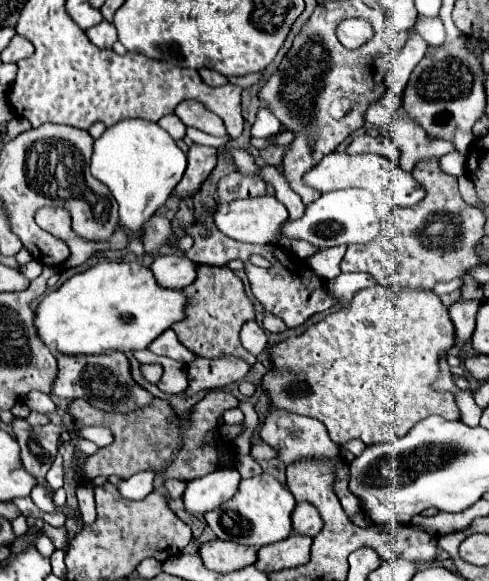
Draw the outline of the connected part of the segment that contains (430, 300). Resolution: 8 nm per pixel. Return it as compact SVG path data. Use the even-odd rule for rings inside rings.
M378 284L362 290L348 310L336 310L300 336L274 344L270 348L274 366L262 378L262 388L268 394L270 408L318 418L328 428L328 436L340 446L352 438L368 446L394 442L426 416L438 414L446 420L458 420L460 414L454 404L454 394L436 392L432 386L440 376L440 352L454 348L454 344L456 328L448 316L448 308L430 288L392 290Z

